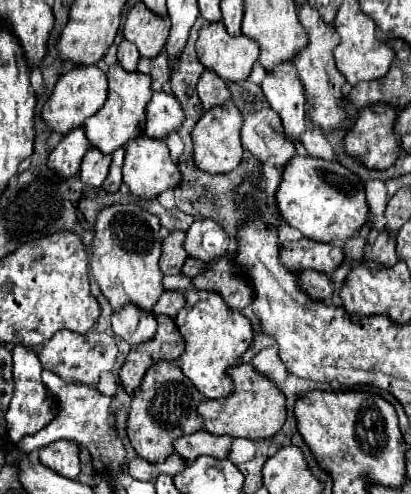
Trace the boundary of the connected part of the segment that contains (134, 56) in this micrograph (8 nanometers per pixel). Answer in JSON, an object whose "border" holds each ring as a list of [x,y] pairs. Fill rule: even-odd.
{"border":[[[123,38],[121,44],[117,46],[117,60],[119,60],[119,64],[121,64],[125,70],[133,72],[133,70],[137,70],[139,52],[137,52],[137,48],[135,48],[131,42],[127,42],[127,40]]]}

